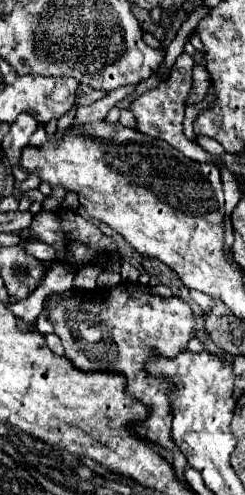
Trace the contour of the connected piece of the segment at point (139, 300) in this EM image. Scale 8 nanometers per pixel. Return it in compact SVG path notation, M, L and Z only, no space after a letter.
M121 283L111 289L75 293L63 303L49 301L49 321L65 345L65 355L79 371L115 371L125 375L127 395L149 407L149 417L141 421L135 431L163 449L173 451L169 383L167 379L145 373L145 361L151 357L151 349L165 357L175 357L187 349L189 339L193 339L193 313L189 303L179 297L165 299L153 295L149 287L137 283Z

